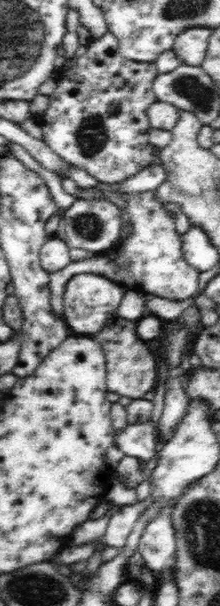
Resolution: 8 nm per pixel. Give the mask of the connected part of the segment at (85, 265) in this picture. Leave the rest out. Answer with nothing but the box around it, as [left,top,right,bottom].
[50,192,199,316]

